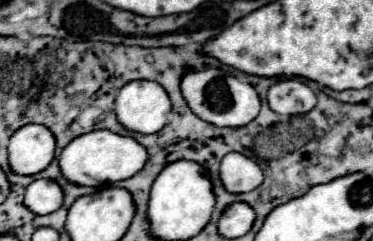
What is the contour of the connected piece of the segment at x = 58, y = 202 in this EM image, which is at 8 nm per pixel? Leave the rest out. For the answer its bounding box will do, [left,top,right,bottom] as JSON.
[23,179,63,215]

